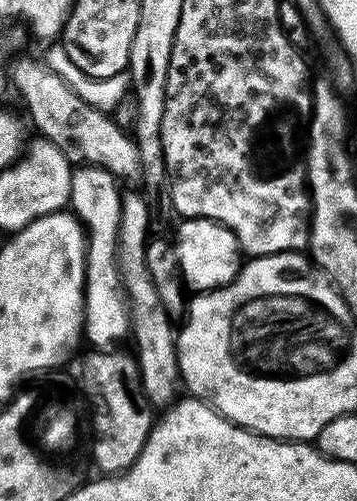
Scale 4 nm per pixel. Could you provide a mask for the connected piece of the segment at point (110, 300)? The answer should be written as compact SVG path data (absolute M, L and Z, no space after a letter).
M83 163L75 167L71 174L69 207L82 221L89 236L84 336L98 350L117 345L114 344L117 340L122 340L125 336L127 339L132 332L130 301L122 282L122 269L118 267L118 231L122 209L122 192L118 184L113 173L98 164Z

